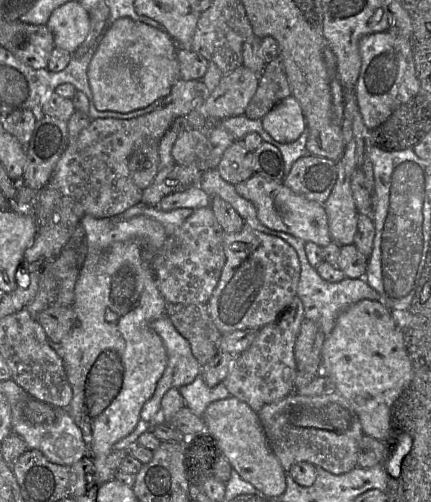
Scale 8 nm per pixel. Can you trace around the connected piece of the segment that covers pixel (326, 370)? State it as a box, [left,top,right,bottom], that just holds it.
[321,299,413,442]

